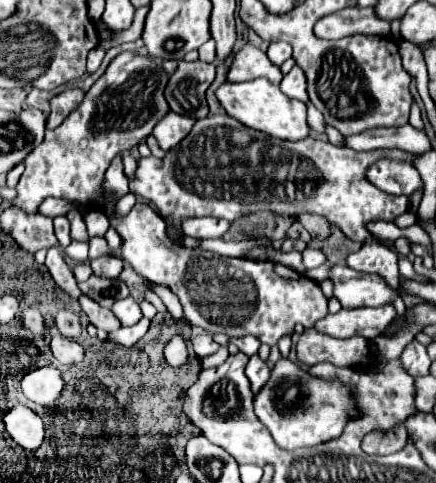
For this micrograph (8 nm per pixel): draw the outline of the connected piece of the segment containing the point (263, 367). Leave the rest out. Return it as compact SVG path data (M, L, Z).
M254 354L246 366L246 374L252 384L252 392L258 394L260 386L264 386L264 382L268 382L268 378L270 378L270 366L258 354Z

